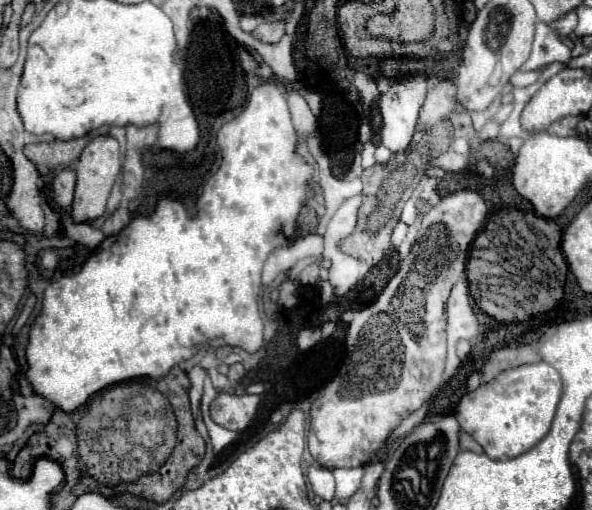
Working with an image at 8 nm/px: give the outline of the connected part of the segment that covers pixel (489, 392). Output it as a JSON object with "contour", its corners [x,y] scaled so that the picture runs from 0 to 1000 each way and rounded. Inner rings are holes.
{"contour":[[[924,710],[887,714],[846,729],[836,745],[813,753],[806,765],[785,773],[772,792],[772,824],[779,843],[796,851],[833,902],[870,898],[897,882],[934,827],[941,788],[948,780],[948,737]]]}

